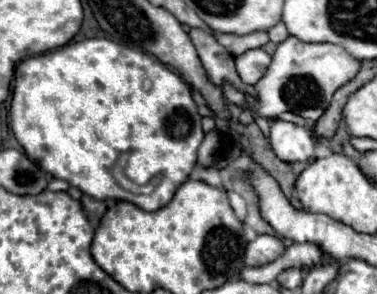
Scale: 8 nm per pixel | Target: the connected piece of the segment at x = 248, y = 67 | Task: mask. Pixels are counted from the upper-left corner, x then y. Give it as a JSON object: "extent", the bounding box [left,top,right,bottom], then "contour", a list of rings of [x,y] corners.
{"extent":[236,50,272,84],"contour":[[[248,50],[242,56],[236,56],[236,68],[246,84],[256,84],[268,70],[272,58],[264,50]]]}

